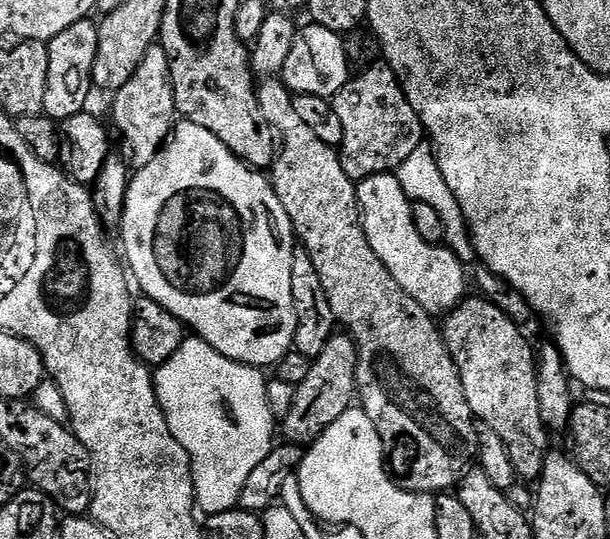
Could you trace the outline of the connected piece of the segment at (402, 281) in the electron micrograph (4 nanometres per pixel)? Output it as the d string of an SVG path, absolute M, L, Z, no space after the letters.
M390 172L373 174L358 181L357 187L359 189L359 210L363 229L367 231L367 237L377 254L377 258L381 258L381 262L385 262L389 274L393 274L393 278L405 290L405 294L412 296L426 312L432 314L446 314L457 307L469 292L467 289L467 272L463 269L462 262L449 249L443 248L444 246L439 244L430 244L425 238L421 238L411 213L413 201L411 197L405 194L398 175Z

